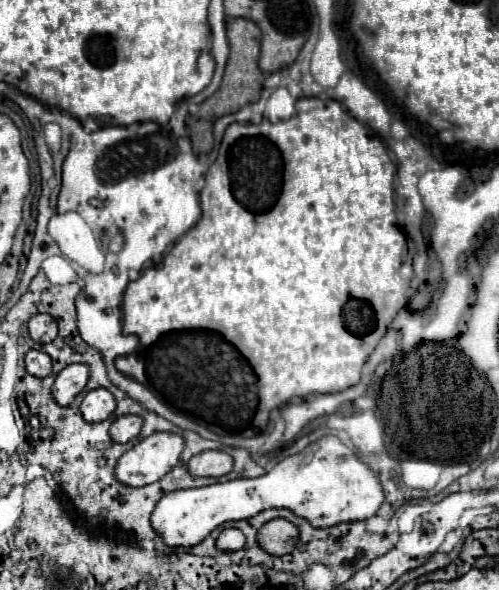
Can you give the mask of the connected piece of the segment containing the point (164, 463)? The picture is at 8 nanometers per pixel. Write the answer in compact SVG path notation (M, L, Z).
M153 432L119 458L115 476L129 486L153 484L179 464L183 448L183 436L171 432Z

